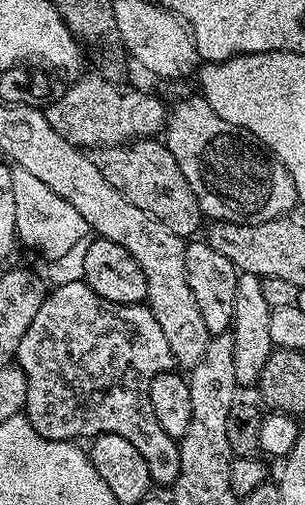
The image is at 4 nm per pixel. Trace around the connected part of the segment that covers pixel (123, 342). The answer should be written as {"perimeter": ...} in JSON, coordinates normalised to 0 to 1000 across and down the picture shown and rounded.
{"perimeter":[[[275,554],[184,564],[157,578],[134,616],[121,616],[108,640],[95,640],[95,655],[69,671],[56,721],[95,758],[82,824],[134,863],[177,873],[246,873],[272,869],[259,865],[308,869],[328,857],[397,861],[462,893],[511,962],[570,962],[593,925],[587,875],[528,853],[489,766],[515,741],[551,737],[574,723],[574,705],[561,701],[541,655],[528,655],[528,640],[515,640],[479,602],[387,604],[331,592]]]}

